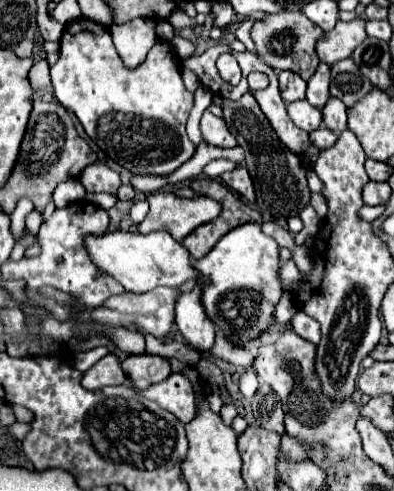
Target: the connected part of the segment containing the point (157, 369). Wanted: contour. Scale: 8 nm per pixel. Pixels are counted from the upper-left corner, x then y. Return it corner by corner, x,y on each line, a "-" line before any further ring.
129,355
121,363
125,375
131,379
135,389
147,389
153,383
161,383
171,375
169,361
159,355

